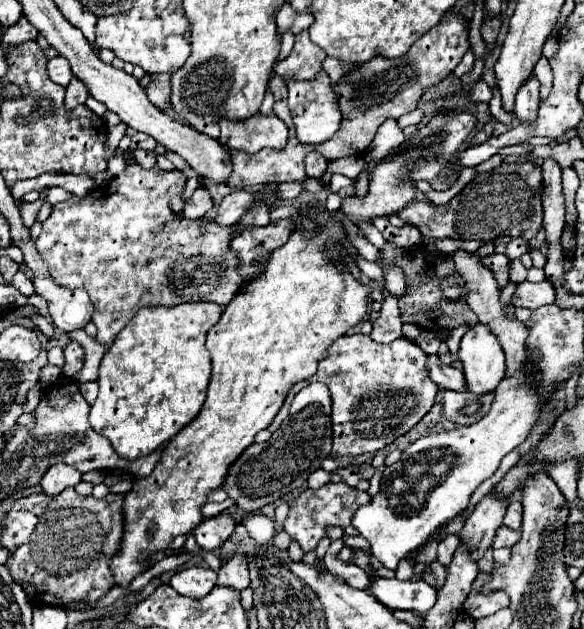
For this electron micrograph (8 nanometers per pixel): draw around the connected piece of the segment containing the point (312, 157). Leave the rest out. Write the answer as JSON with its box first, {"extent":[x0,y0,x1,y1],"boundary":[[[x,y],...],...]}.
{"extent":[305,151,327,177],"boundary":[[[311,151],[305,157],[305,167],[307,167],[307,177],[323,177],[325,169],[327,169],[327,159],[323,155],[319,155],[317,151]]]}

